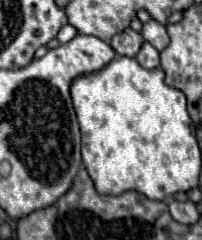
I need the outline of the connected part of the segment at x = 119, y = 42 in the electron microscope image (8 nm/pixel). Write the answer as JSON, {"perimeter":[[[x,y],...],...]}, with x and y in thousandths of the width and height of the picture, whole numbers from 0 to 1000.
{"perimeter":[[[624,121],[624,129],[604,129],[604,138],[584,138],[584,146],[564,146],[545,163],[554,204],[584,229],[624,229],[624,238],[673,238],[673,221],[703,196],[703,179],[713,179],[703,146],[673,138],[673,129],[653,129],[653,121]]]}

